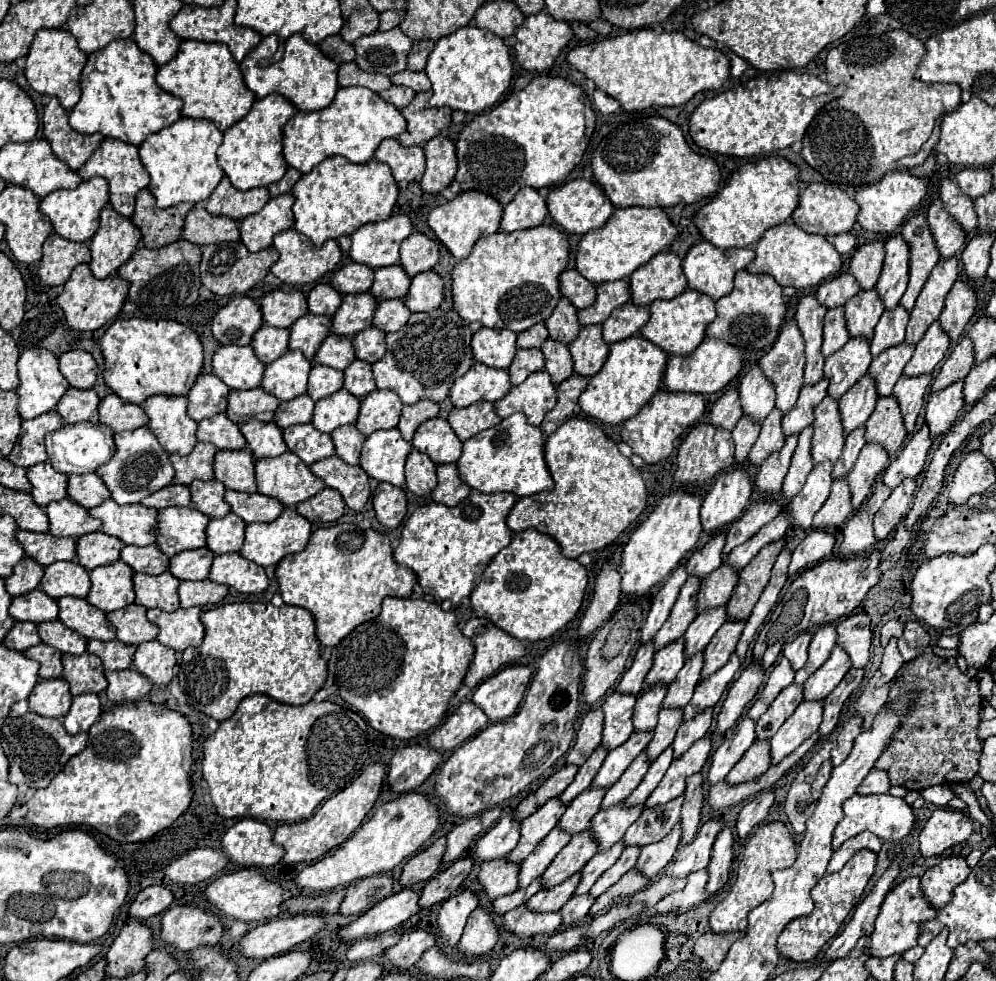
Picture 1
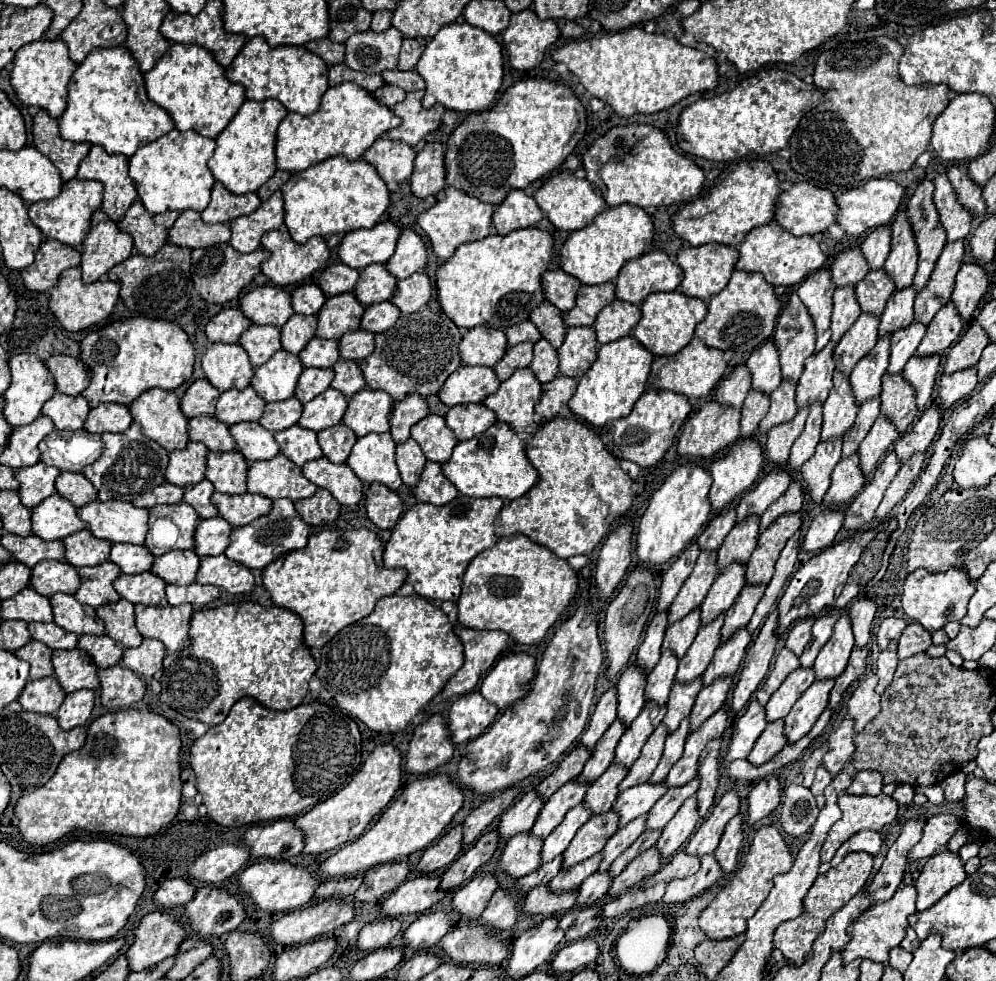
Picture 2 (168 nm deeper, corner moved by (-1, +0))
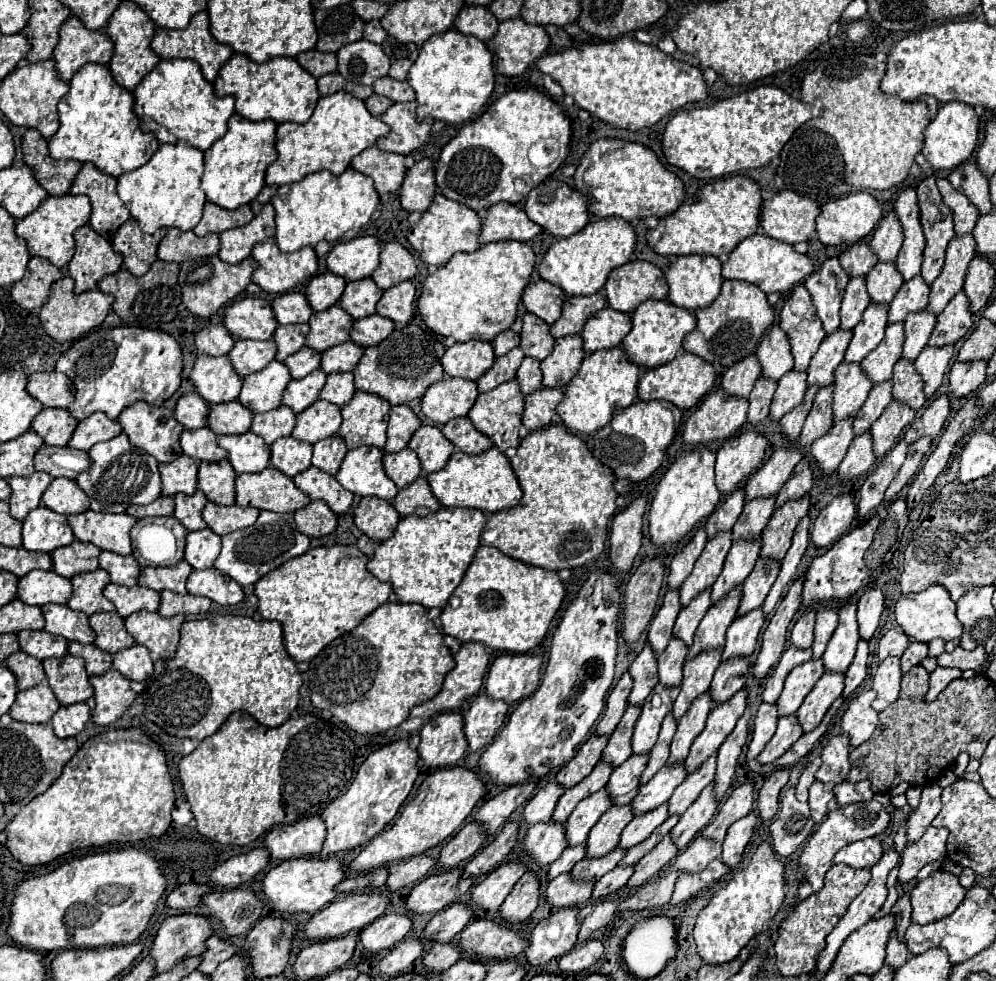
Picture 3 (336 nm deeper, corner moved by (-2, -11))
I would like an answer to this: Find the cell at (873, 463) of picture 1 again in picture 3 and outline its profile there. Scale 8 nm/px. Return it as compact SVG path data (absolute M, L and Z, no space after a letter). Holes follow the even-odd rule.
M892 400L890 406L882 412L882 416L872 424L872 440L874 440L874 454L882 458L904 432L904 428L916 418L916 412L898 400Z

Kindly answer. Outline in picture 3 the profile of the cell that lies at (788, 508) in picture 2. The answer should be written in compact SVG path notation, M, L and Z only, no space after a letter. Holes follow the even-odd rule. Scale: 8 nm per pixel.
M802 458L800 464L796 464L790 480L786 480L786 484L780 488L776 498L776 508L780 508L786 500L796 500L798 496L808 494L810 486L812 486L812 468L810 462Z

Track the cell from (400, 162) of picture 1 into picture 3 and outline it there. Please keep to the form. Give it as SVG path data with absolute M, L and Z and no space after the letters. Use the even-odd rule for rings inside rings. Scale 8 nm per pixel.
M368 146L364 152L354 156L350 168L370 176L374 180L374 188L378 194L398 192L398 188L402 186L402 178L406 176L404 156L394 152L384 152L376 146Z

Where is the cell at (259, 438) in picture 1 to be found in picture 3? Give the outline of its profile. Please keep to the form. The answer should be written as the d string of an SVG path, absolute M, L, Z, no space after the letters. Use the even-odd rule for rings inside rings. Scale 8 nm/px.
M244 432L238 436L218 436L218 446L228 452L228 462L236 474L260 472L270 464L270 448L254 432Z

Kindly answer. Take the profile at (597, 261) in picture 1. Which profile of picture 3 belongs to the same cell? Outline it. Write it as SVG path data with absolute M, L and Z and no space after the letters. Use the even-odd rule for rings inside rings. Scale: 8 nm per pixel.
M592 218L580 232L556 240L538 264L542 280L564 290L566 296L596 294L606 284L608 274L626 264L634 252L636 234L634 228L622 218Z

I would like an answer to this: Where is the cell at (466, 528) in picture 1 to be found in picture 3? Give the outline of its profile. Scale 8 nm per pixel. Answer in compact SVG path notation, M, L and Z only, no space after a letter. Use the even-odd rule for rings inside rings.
M440 508L424 518L416 514L402 516L394 534L376 546L366 568L378 580L392 584L398 602L416 602L424 608L444 608L480 546L484 524L486 516L472 508Z

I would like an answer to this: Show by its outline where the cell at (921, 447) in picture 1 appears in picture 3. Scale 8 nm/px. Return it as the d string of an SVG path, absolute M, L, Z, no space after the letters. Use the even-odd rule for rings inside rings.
M942 394L934 398L910 424L904 434L906 442L912 444L912 440L918 440L920 436L938 436L942 430L942 424L950 416L950 396Z

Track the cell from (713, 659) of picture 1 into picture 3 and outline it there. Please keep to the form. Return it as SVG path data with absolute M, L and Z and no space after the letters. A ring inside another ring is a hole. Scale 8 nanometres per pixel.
M758 558L754 570L750 572L748 580L742 584L744 592L742 592L742 600L740 600L740 608L738 608L738 616L760 608L764 604L764 598L768 596L776 576L778 576L780 564L778 560L768 560L768 558Z

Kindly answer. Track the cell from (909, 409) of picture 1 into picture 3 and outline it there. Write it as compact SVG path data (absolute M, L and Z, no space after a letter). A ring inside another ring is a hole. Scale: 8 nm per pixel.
M946 344L946 346L926 346L918 358L914 360L914 366L918 370L918 374L924 380L924 392L928 398L934 396L934 392L938 390L938 386L944 380L944 372L948 368L948 362L954 354L954 346Z

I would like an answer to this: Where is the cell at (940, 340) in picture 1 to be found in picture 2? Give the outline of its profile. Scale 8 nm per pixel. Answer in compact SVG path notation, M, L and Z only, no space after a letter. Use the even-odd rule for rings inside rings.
M949 301L927 325L927 333L917 349L917 355L929 357L929 355L945 353L953 345L953 341L959 337L961 329L963 329L963 321L955 305Z

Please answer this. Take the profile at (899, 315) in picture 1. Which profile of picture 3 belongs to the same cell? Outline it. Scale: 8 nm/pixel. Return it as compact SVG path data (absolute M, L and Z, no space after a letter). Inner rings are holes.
M918 274L902 284L902 288L896 292L894 300L890 302L888 322L902 322L910 312L922 310L928 306L928 294L930 286L924 282L924 278Z

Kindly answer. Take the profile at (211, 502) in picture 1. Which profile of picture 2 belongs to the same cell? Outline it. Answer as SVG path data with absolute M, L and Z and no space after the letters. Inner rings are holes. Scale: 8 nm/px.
M203 479L203 481L195 483L195 485L191 485L191 489L187 489L187 487L185 487L183 501L185 501L185 503L189 503L189 505L199 513L199 517L201 517L201 519L217 517L219 513L217 513L215 505L211 503L211 495L213 495L213 491L215 491L213 483L211 483L211 481L207 481L207 479Z

